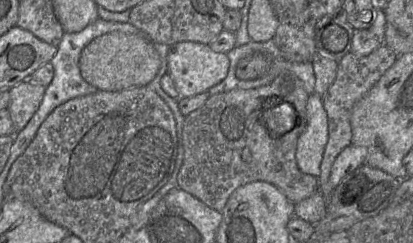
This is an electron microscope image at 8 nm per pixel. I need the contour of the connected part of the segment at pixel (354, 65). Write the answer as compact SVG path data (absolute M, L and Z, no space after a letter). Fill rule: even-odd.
M383 44L367 56L357 56L352 52L346 54L338 63L334 82L322 96L323 105L328 118L328 142L325 146L318 176L318 190L328 199L333 189L330 185L332 165L340 152L351 145L352 127L351 113L354 105L378 82L382 75L395 63L397 54Z

